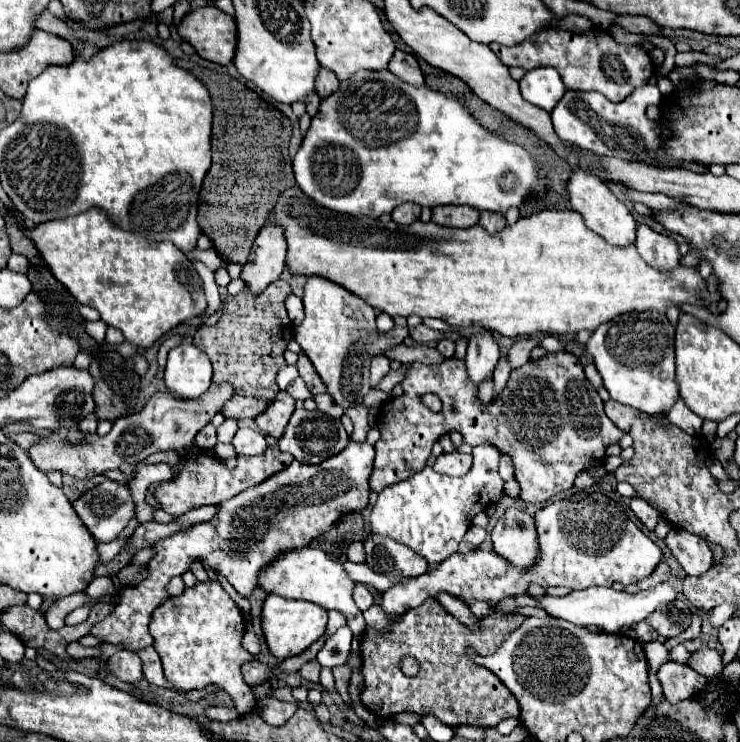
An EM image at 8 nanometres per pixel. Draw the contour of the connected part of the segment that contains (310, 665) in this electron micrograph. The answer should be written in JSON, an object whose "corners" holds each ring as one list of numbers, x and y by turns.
{"corners":[[308,661,306,665,302,665,300,675,302,675,306,681,320,683,320,663,318,663,318,661]]}

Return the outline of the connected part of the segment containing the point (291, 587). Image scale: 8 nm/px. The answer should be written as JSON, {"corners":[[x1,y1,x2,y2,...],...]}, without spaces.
{"corners":[[300,547,300,549,288,549,288,553,282,553,268,569,264,569,264,575,260,575,260,589,270,595,282,595,286,599,302,599,312,601,324,609,338,609,346,615,348,627,354,635,362,635,364,631,364,617,362,611,356,607,352,599,354,581,346,575,340,563,328,559,328,555,322,549,316,547]]}

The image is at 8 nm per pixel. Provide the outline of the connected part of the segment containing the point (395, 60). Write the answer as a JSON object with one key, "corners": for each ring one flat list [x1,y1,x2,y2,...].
{"corners":[[396,51,392,55,392,61,388,65,388,69,400,77,402,81,406,83,412,83,412,85,424,85,424,75,420,71,420,65,416,61,416,57,412,53,404,53,404,51]]}

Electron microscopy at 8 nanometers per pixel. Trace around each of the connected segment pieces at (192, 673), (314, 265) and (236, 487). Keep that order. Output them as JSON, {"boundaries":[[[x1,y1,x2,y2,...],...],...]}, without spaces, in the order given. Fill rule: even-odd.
{"boundaries":[[[198,581,194,587,186,587,180,595,168,597,168,601,164,601,152,613,150,621,150,635,154,639,154,649,162,657,164,677,172,681,182,693,192,689,204,689,206,685,216,683,228,691,240,715,246,715,256,705,256,699,240,673,242,663,254,659,240,643,244,629,246,627,242,611,236,607,236,603,218,581],[164,647,184,649,188,653,164,657]],[[294,185,280,193,276,205,270,209,268,221,280,225,284,231,288,241,286,269,292,275,328,277,390,317,438,317,452,329,478,325,506,337,536,335,540,331,566,335,582,329,596,329,628,311,656,309,658,313,666,313,668,305,704,305,698,293,706,293,706,283,696,267,680,265,670,273,656,271,638,255,634,245,622,249,600,239,584,225,584,219,576,211,546,209,536,215,520,217,514,225,506,225,500,233,490,235,482,225,470,229,440,227,432,221,398,225,394,221,380,223,370,217,332,213,322,205,314,205,314,201]],[[278,445,268,447,262,455,254,455,254,457,240,455,238,465,234,469,228,469,220,459,214,459,214,457,208,457,204,453,194,451,186,461,184,471,174,481,156,487,154,495,156,495,156,499,160,501,160,505,162,505,162,509,166,513,180,517,186,511,192,511,196,507,218,505,218,503,222,503,226,499,232,499,234,495,238,495,238,493,266,481,268,477,272,477,274,473,282,471,282,469,286,469,292,461,294,461,294,457,288,455,288,453,282,453,278,449]]]}

